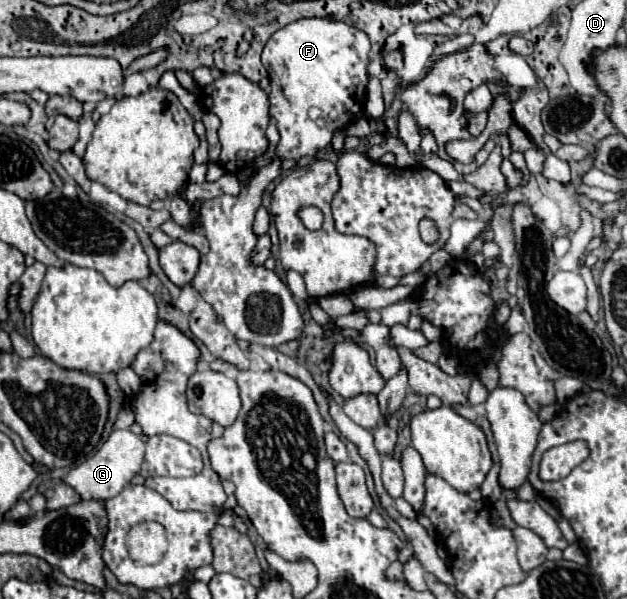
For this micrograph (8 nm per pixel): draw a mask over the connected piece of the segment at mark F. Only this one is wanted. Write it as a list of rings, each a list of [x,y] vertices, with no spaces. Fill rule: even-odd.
[[[299,18],[283,26],[269,38],[269,42],[263,48],[263,64],[271,74],[273,92],[269,94],[269,100],[271,100],[271,116],[277,118],[277,128],[281,134],[281,140],[277,144],[277,156],[281,160],[285,158],[299,160],[303,156],[313,156],[331,142],[335,130],[343,130],[345,126],[363,116],[365,88],[369,82],[367,76],[369,48],[371,44],[363,30],[333,18]],[[311,106],[321,108],[319,124],[311,122],[307,116],[307,110]]]

